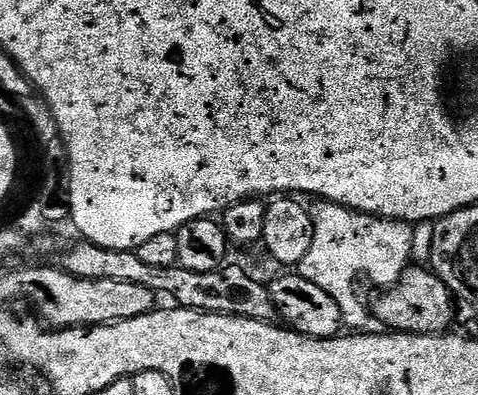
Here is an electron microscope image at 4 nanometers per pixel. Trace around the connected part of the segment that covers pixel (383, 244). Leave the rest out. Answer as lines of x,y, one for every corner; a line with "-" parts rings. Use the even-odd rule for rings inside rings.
318,200
317,206
312,206
313,234
311,235
311,251
303,255
299,266
299,275
322,291
327,291
335,303
339,303
341,323
349,331
365,331
370,328
371,309
368,304
361,302
357,294
356,281
362,277
373,285
391,287
403,275
405,269
410,268
413,257
413,229
414,226
407,221
392,221
386,217
373,217
370,213
360,213
354,209
348,209
342,205
336,205
330,201

